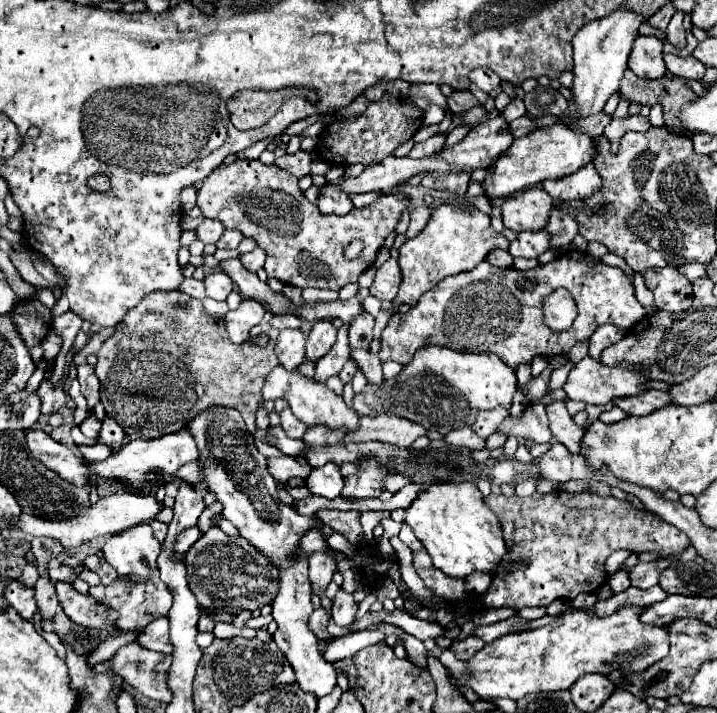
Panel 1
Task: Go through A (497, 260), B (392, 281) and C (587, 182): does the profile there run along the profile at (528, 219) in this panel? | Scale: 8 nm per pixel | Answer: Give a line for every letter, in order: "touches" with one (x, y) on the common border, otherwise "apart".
A: apart
B: apart
C: touches (546, 192)

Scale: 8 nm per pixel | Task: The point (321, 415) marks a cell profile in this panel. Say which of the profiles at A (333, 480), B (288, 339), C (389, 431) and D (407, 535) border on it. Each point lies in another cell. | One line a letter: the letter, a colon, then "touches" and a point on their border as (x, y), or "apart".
A: apart
B: touches (285, 369)
C: touches (356, 430)
D: apart

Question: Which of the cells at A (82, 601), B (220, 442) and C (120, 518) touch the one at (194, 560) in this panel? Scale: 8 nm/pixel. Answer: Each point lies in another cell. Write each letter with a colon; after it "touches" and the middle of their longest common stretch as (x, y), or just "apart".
A: apart
B: touches (266, 562)
C: apart

